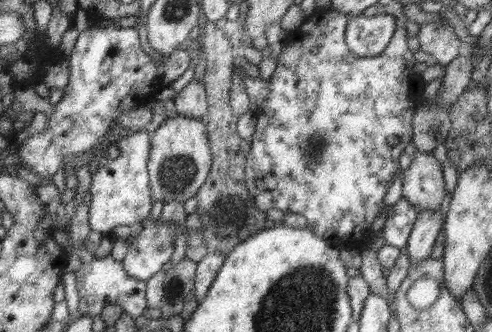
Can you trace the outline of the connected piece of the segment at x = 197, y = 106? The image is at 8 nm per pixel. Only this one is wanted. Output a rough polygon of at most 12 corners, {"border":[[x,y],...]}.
{"border":[[193,78],[173,97],[177,115],[205,121],[204,84]]}

